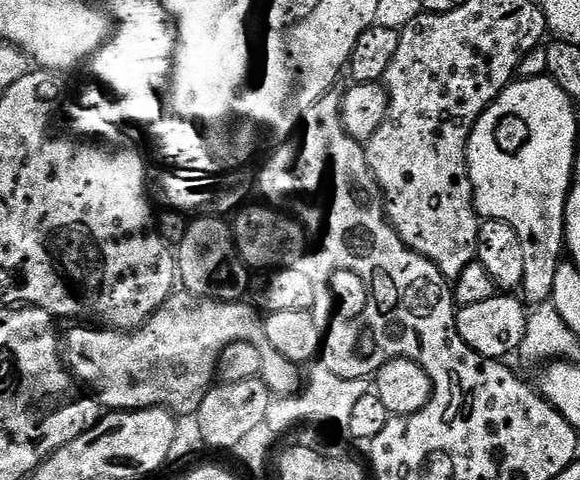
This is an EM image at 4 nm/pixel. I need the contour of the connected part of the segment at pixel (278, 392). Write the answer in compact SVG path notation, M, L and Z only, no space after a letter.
M186 292L172 293L161 308L147 323L138 330L109 330L96 328L91 324L75 324L61 342L61 353L64 363L72 375L80 383L92 386L94 397L100 407L111 412L121 410L170 410L176 416L182 414L198 415L201 400L205 400L207 391L216 381L215 366L219 362L219 353L229 344L244 342L253 344L257 352L261 352L263 365L262 379L271 389L275 398L290 398L298 394L304 385L305 378L296 363L285 360L277 348L269 344L265 336L263 318L260 311L250 301L214 302L211 298L199 298L196 294Z

